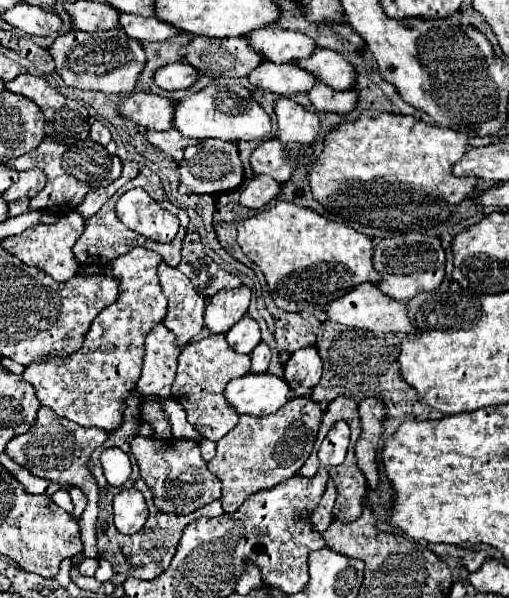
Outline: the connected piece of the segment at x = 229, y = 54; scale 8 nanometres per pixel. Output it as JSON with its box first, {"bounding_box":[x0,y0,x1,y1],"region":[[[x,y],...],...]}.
{"bounding_box":[181,37,263,77],"region":[[[193,37],[181,51],[181,57],[207,77],[245,77],[263,57],[257,55],[245,37]]]}

